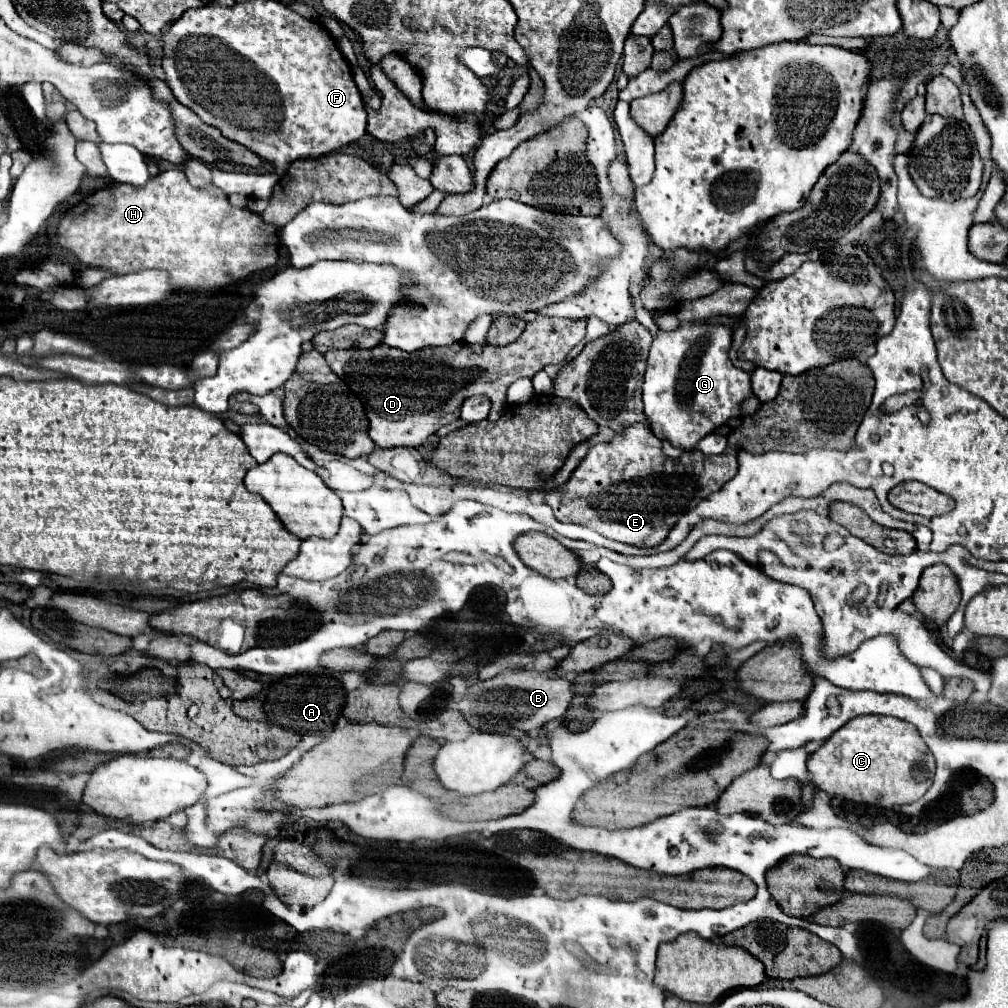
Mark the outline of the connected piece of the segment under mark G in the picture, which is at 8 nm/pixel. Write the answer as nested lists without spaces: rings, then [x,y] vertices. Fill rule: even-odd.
[[[680,325],[676,331],[660,331],[650,347],[648,367],[644,375],[644,413],[650,419],[652,433],[670,441],[674,447],[692,449],[702,437],[724,425],[728,419],[740,417],[742,401],[752,393],[750,375],[732,365],[728,349],[732,345],[732,329],[726,325]]]

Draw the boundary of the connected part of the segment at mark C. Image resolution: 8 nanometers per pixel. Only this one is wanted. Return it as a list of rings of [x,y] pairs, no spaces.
[[[860,715],[854,717],[854,721],[848,721],[838,733],[832,733],[830,739],[826,739],[806,763],[810,771],[810,783],[814,783],[816,789],[822,789],[830,797],[844,797],[854,803],[866,803],[876,805],[884,809],[892,809],[894,805],[906,805],[918,801],[934,779],[934,757],[928,751],[926,743],[922,741],[918,729],[914,725],[886,715]]]

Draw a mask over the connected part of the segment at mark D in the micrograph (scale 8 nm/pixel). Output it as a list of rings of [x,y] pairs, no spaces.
[[[538,315],[528,323],[518,341],[506,346],[454,343],[406,353],[380,343],[372,349],[334,349],[324,357],[330,369],[344,379],[366,407],[370,437],[382,447],[420,447],[440,427],[460,417],[460,405],[472,395],[484,395],[492,403],[490,421],[498,421],[506,407],[506,391],[520,377],[534,377],[550,363],[562,363],[586,335],[586,321],[554,319]]]

